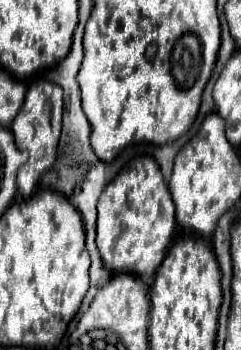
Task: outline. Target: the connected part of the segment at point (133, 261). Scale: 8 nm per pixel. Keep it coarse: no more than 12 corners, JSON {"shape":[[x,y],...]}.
{"shape":[[132,159],[98,201],[104,267],[154,275],[174,233],[158,163]]}

